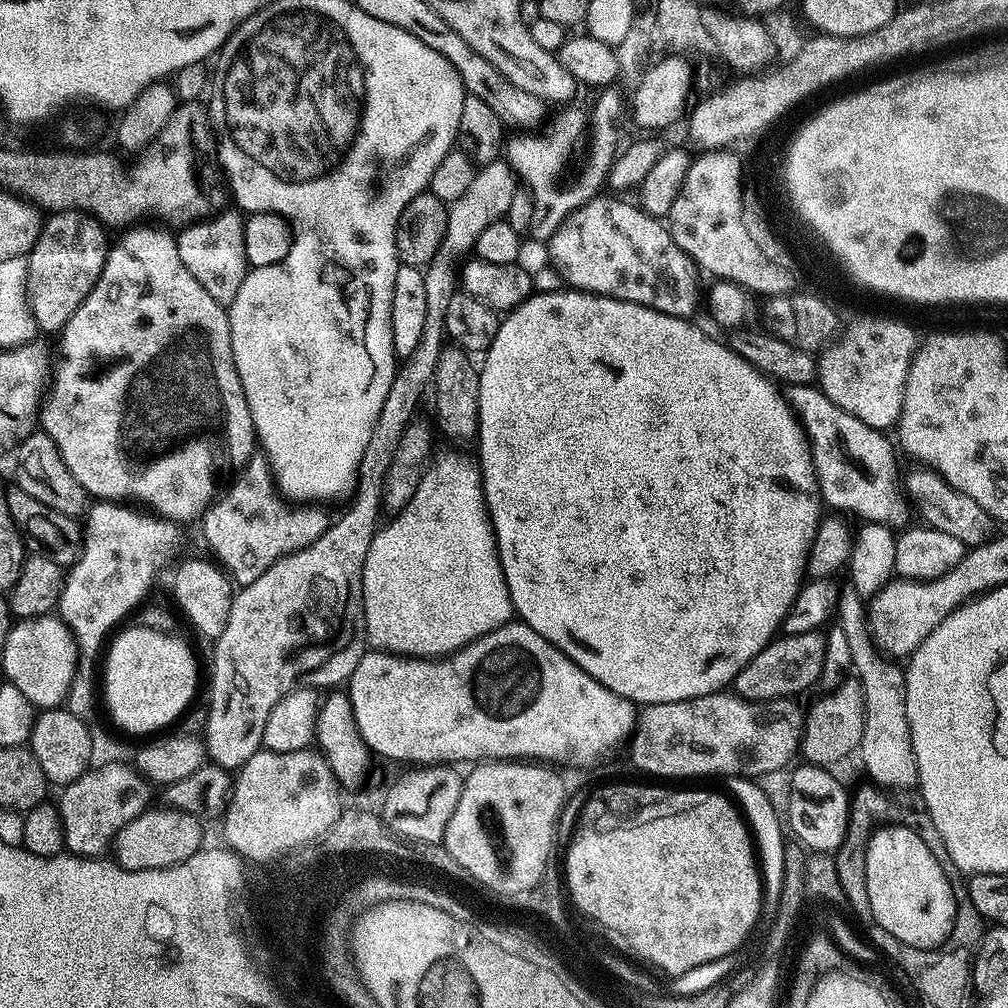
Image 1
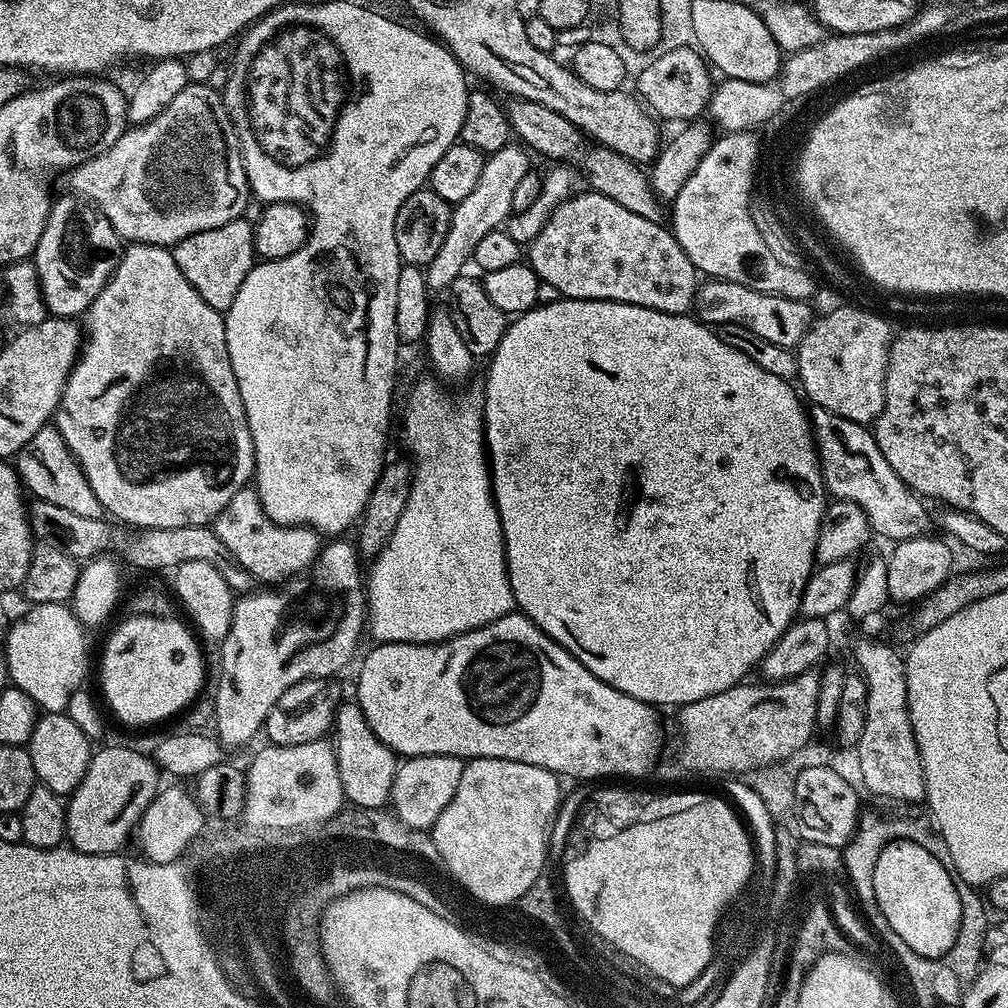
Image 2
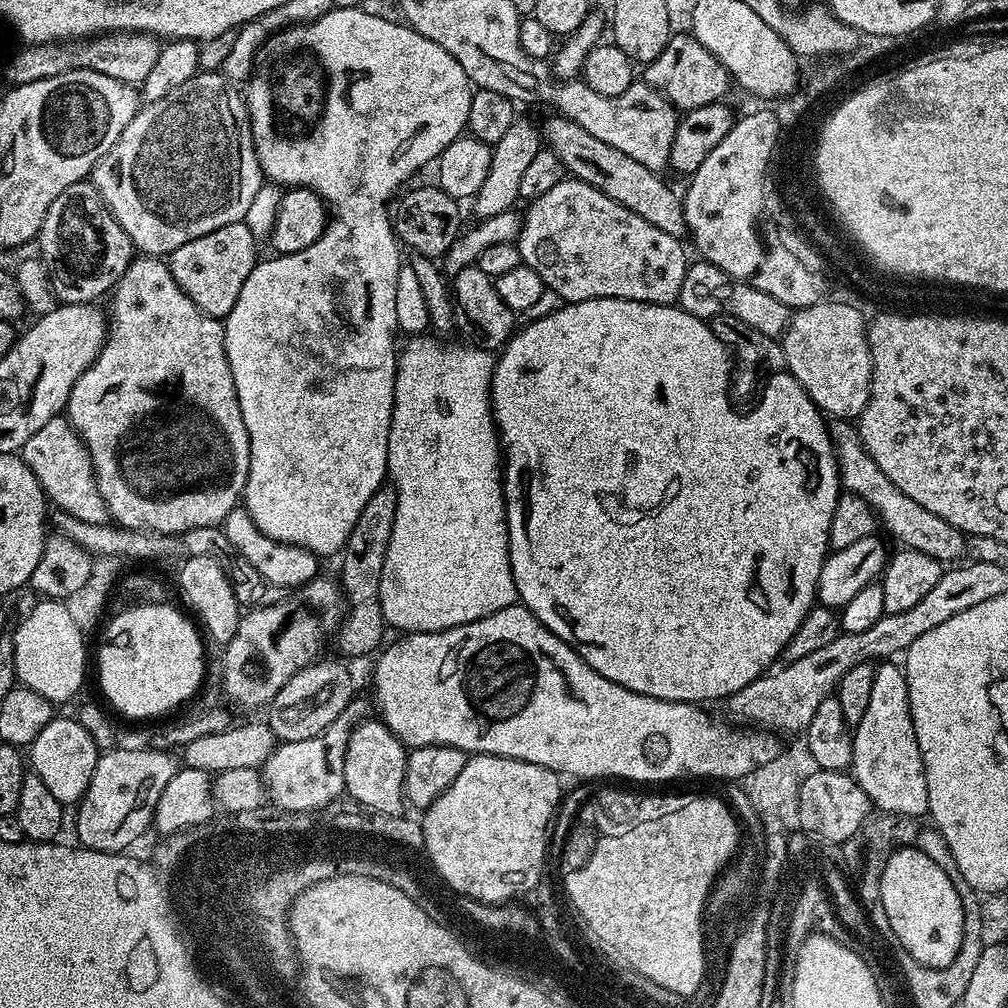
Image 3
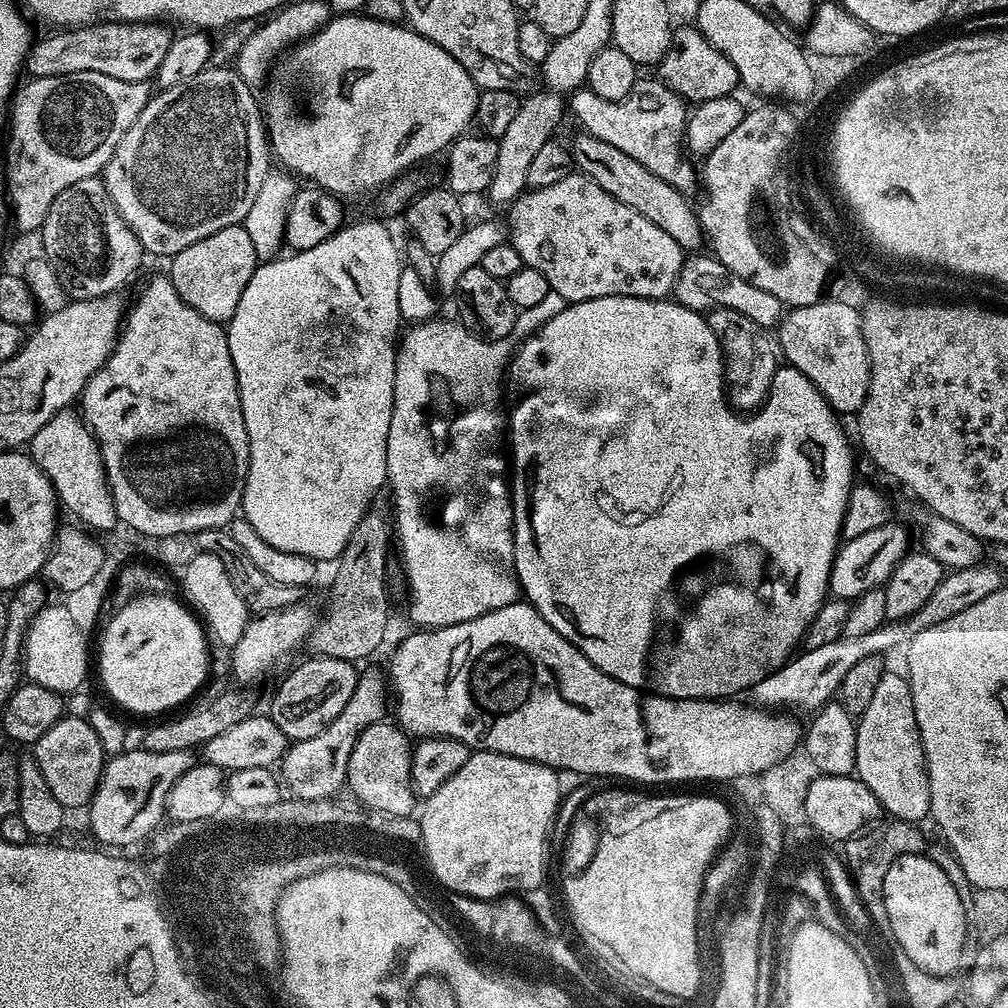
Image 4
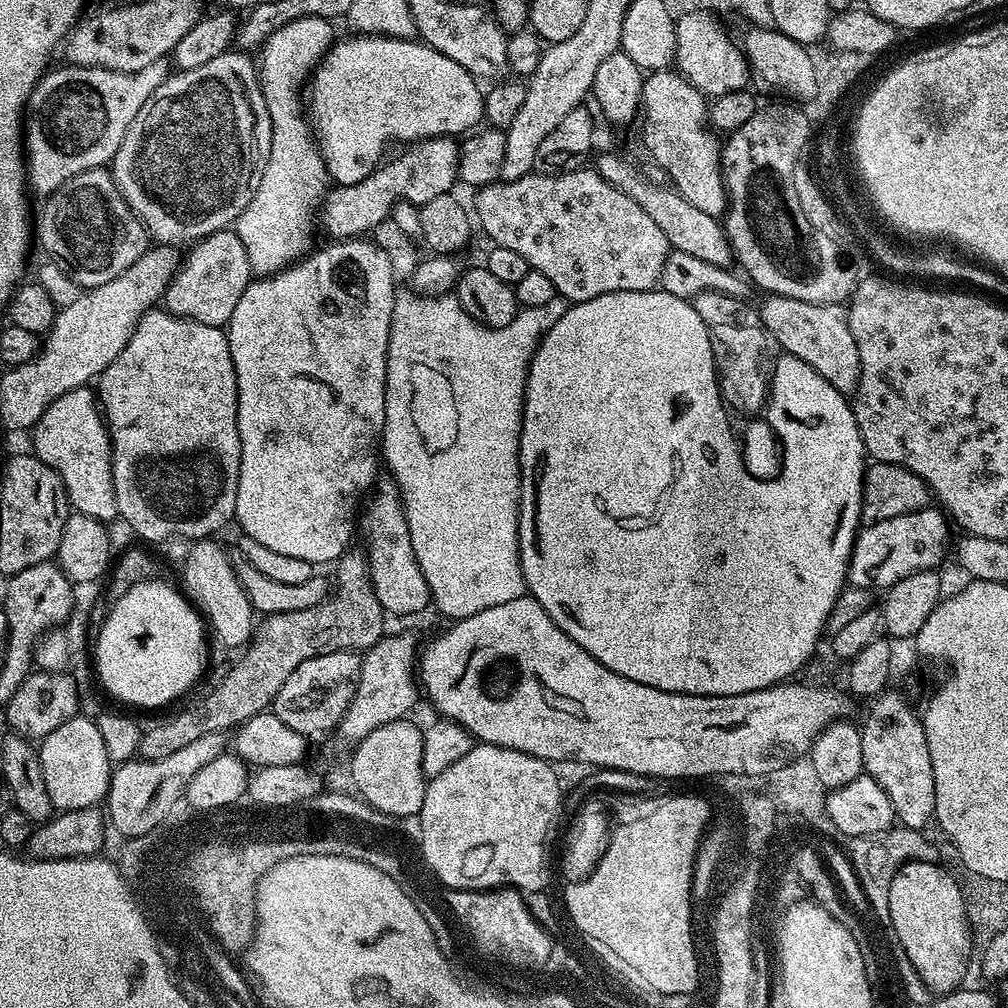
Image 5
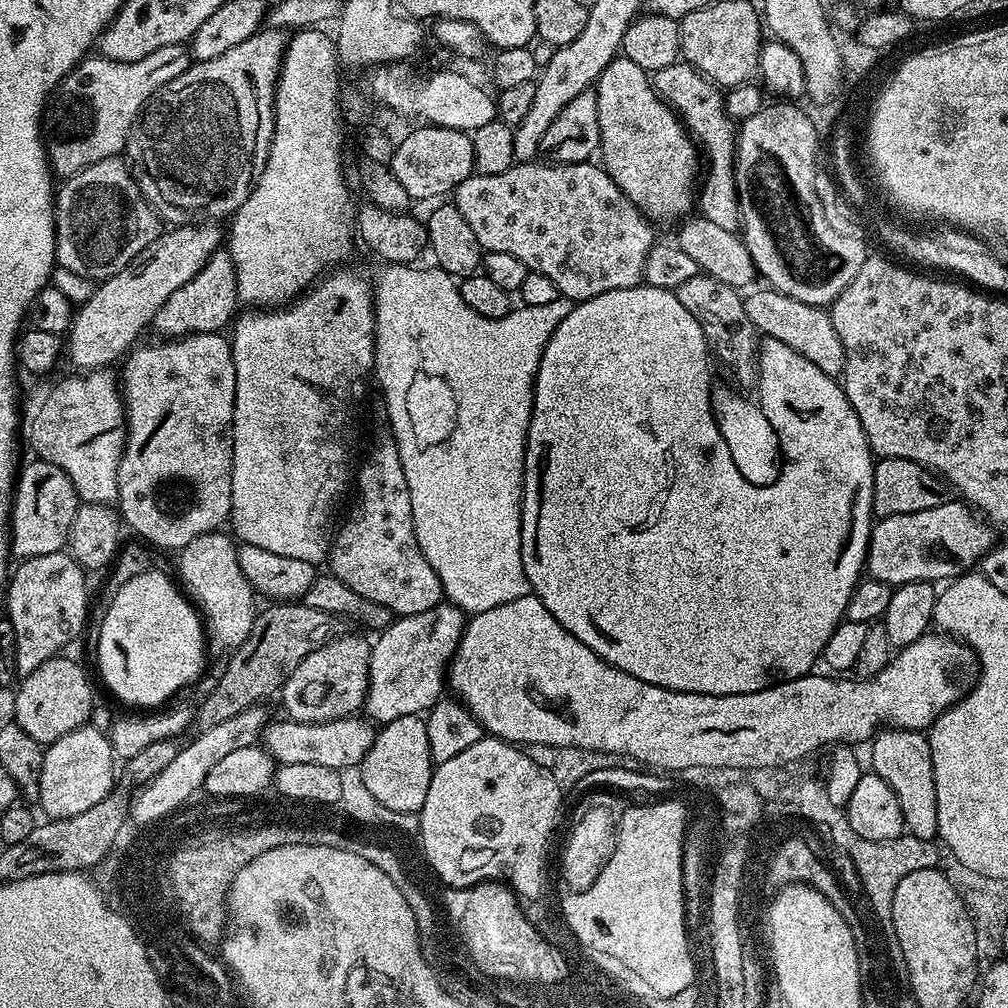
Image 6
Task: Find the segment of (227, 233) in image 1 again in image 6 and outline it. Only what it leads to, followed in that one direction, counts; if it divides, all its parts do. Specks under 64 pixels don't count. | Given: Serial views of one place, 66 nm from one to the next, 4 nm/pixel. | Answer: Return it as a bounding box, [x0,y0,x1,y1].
[151,250,238,338]

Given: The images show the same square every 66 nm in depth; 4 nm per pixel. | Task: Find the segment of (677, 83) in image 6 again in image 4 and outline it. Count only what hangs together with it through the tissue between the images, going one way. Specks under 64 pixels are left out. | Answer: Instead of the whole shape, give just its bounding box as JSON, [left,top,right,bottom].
[570,78,698,194]

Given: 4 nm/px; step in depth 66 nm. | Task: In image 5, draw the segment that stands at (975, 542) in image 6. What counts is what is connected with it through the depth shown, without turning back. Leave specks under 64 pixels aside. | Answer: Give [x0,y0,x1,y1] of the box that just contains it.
[847,506,950,590]

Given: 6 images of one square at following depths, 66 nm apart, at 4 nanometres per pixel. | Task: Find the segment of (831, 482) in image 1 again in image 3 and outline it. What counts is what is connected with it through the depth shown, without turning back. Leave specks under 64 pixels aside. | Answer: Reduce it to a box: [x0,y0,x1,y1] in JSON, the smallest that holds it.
[830,419,966,562]

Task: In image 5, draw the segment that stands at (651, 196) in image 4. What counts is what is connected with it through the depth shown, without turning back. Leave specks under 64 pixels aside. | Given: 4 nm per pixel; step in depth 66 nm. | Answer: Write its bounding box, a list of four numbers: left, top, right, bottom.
[594,152,733,268]

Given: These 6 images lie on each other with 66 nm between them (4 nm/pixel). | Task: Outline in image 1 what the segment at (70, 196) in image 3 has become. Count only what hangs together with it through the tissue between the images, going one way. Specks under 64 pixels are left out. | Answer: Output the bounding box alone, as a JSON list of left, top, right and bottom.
[27,210,110,333]

